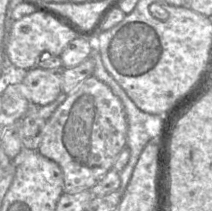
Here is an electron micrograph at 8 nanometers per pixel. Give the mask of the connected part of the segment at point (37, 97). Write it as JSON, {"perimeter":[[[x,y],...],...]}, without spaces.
{"perimeter":[[[35,66],[25,73],[20,92],[30,102],[44,106],[53,102],[62,92],[61,84],[61,70],[42,69]]]}

